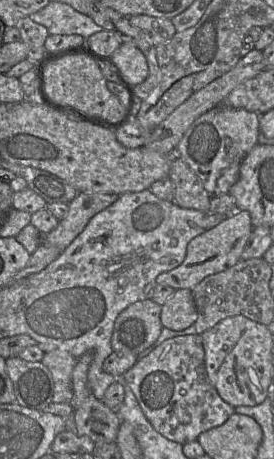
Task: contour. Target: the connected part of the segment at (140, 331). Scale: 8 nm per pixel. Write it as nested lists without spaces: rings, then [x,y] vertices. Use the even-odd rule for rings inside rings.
[[[151,299],[135,302],[119,313],[111,336],[112,350],[139,355],[158,339],[163,328],[161,306]]]

